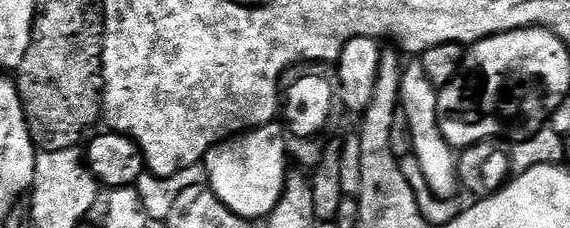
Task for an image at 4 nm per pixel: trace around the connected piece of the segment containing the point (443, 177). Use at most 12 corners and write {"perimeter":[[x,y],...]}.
{"perimeter":[[419,60],[400,104],[412,154],[439,198],[457,197],[457,155],[438,124],[438,88]]}

